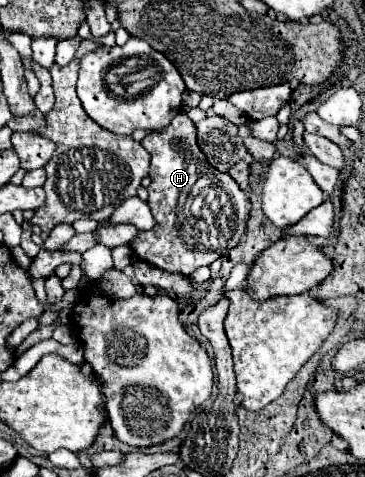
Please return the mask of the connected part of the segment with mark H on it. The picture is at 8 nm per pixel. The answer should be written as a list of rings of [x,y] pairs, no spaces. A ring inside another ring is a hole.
[[[180,112],[180,114],[172,120],[172,124],[164,128],[164,132],[152,132],[152,134],[148,134],[148,136],[142,140],[142,146],[144,146],[146,152],[150,154],[150,178],[152,178],[152,184],[148,186],[148,206],[150,206],[150,210],[152,210],[152,216],[154,216],[154,220],[156,220],[156,226],[150,228],[150,230],[140,230],[138,236],[130,242],[130,248],[132,248],[132,250],[136,252],[136,256],[138,256],[140,260],[144,260],[144,262],[150,262],[150,264],[154,264],[154,266],[158,266],[158,268],[162,268],[162,270],[168,270],[168,272],[178,272],[178,274],[190,276],[196,268],[212,264],[214,260],[218,260],[218,258],[222,256],[222,252],[232,250],[232,248],[240,242],[240,238],[242,238],[244,232],[246,232],[246,220],[250,218],[250,200],[248,200],[246,192],[242,192],[242,190],[238,188],[238,184],[236,184],[228,174],[214,170],[214,168],[206,162],[202,150],[200,150],[198,144],[196,144],[196,128],[194,128],[194,122],[190,122],[190,118],[188,118],[184,112]]]

